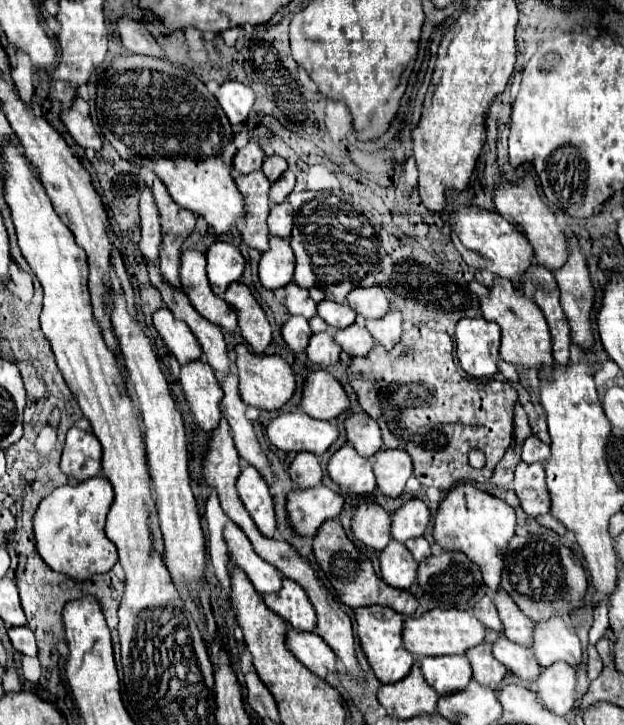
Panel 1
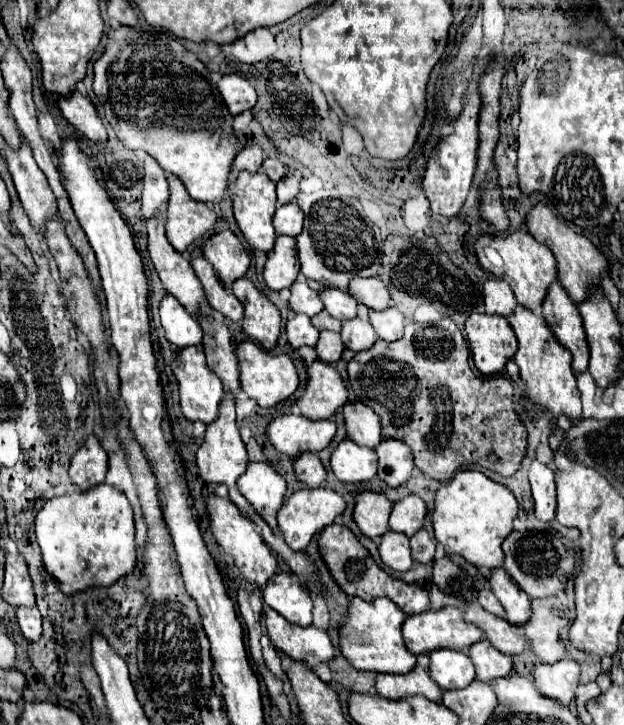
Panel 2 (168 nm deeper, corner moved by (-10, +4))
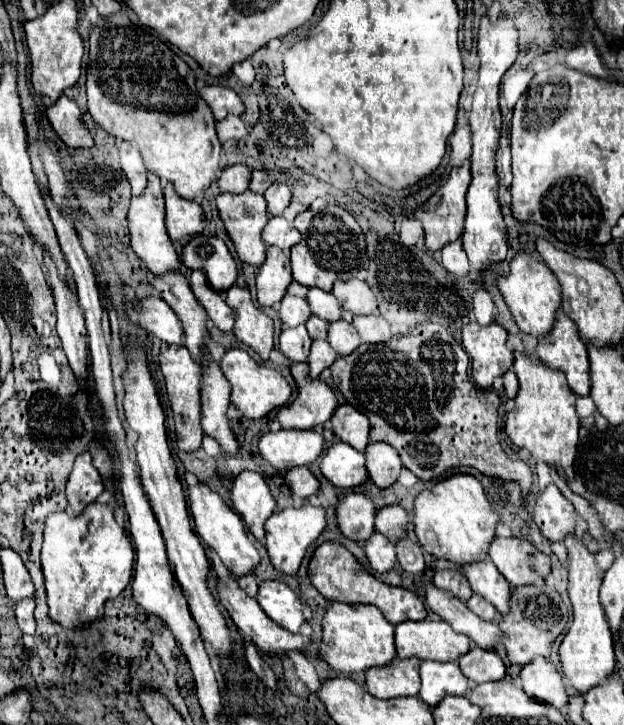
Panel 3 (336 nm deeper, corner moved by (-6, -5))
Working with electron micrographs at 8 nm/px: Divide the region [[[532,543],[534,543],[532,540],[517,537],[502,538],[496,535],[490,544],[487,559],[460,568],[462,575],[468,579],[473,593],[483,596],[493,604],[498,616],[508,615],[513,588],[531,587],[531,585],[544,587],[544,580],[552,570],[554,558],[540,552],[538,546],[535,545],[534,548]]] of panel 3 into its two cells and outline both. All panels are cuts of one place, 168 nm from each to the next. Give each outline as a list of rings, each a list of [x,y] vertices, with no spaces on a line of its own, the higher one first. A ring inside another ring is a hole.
[[[496,535],[490,544],[489,560],[513,588],[544,587],[544,580],[552,570],[554,558],[540,552],[538,546],[534,548],[532,543],[532,540]]]
[[[489,558],[479,563],[465,565],[460,569],[462,575],[468,579],[473,593],[483,596],[493,604],[498,616],[508,615],[513,587],[504,576],[500,575]]]

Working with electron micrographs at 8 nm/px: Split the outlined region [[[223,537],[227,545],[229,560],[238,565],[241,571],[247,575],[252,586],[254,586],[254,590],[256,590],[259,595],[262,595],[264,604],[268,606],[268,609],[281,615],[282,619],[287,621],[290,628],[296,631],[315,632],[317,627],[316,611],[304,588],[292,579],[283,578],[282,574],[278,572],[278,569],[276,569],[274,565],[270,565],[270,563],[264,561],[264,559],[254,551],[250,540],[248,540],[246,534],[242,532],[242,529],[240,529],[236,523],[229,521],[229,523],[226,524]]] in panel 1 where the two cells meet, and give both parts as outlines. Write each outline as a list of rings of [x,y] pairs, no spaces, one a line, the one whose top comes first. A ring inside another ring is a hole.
[[[229,521],[223,531],[229,560],[240,567],[241,571],[254,586],[259,595],[280,591],[283,576],[274,565],[264,561],[252,548],[250,540],[236,523]]]
[[[283,578],[280,591],[262,595],[264,604],[281,615],[290,628],[302,632],[315,632],[317,616],[314,605],[304,588],[292,579]]]

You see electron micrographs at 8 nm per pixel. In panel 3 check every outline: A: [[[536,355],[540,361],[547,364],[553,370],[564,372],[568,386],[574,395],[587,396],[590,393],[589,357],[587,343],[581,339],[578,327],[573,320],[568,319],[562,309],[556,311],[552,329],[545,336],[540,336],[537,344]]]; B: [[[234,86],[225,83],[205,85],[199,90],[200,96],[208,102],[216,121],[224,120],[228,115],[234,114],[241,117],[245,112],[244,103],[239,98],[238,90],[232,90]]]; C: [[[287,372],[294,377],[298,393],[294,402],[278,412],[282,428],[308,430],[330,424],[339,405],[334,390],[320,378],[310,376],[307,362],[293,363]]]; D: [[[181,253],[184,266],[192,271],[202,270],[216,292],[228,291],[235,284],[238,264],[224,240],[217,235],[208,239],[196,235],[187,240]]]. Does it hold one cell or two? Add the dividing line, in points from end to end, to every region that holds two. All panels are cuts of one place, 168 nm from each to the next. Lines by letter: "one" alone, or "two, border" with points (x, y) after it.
A: one
B: one
C: one
D: one

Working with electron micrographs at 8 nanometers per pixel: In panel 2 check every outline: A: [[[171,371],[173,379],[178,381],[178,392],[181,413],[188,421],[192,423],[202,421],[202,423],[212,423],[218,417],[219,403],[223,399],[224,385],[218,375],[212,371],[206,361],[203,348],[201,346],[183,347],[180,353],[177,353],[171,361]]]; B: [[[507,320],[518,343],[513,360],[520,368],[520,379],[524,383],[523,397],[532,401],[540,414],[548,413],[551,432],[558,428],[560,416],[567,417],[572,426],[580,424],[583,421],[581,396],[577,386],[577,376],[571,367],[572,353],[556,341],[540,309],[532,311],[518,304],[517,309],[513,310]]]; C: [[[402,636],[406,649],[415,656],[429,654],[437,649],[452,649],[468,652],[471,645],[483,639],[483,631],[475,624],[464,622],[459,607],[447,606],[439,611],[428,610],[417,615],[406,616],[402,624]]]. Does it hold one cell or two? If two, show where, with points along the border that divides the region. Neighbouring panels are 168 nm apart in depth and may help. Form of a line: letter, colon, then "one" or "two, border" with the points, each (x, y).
A: one
B: one
C: one

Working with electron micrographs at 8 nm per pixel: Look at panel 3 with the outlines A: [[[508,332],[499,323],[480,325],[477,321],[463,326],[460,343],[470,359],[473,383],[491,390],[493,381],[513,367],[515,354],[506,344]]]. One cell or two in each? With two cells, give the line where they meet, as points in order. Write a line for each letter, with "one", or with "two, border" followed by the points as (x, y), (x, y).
A: one

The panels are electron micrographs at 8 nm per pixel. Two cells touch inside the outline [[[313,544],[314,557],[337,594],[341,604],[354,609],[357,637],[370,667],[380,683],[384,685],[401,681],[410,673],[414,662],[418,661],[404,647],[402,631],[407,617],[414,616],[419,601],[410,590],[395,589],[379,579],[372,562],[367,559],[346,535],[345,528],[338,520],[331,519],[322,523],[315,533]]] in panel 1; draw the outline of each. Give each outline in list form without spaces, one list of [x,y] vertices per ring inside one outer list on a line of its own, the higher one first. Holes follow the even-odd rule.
[[[331,519],[322,523],[313,540],[313,552],[317,564],[326,574],[325,576],[330,581],[331,587],[338,596],[337,600],[341,604],[354,610],[369,605],[380,605],[401,613],[406,618],[414,616],[413,614],[419,608],[419,601],[415,594],[410,590],[390,587],[383,579],[379,579],[374,572],[371,560],[367,559],[359,551],[358,545],[348,538],[341,522]]]
[[[369,605],[355,609],[354,614],[358,625],[357,637],[360,639],[363,653],[368,658],[368,663],[370,663],[370,667],[374,670],[380,683],[387,685],[404,679],[406,674],[410,673],[414,662],[418,661],[418,658],[404,647],[402,631],[407,619],[406,616],[380,605]]]

